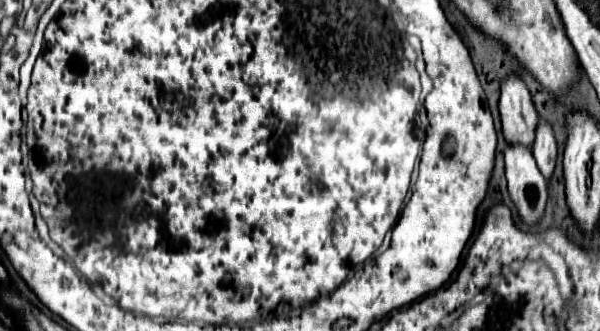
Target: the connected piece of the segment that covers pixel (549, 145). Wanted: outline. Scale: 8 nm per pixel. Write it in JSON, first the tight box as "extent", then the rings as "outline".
{"extent":[531,117,557,179],"outline":[[[539,117],[531,151],[533,151],[533,157],[535,157],[541,173],[545,175],[545,179],[549,179],[553,173],[553,167],[555,167],[557,143],[555,143],[555,135],[553,135],[551,125],[543,117]]]}

